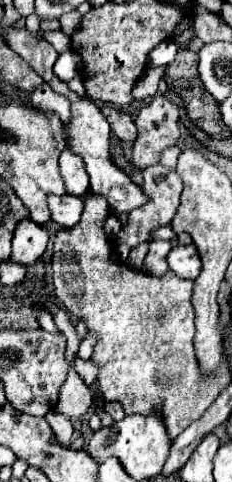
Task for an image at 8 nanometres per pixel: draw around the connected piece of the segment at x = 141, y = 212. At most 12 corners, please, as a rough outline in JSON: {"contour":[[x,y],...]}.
{"contour":[[147,167],[147,205],[129,213],[117,243],[137,247],[175,217],[177,171]]}

